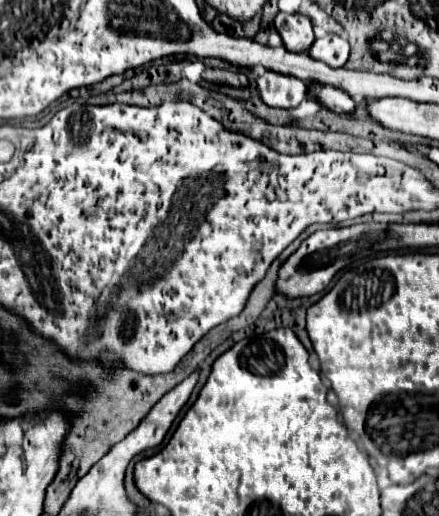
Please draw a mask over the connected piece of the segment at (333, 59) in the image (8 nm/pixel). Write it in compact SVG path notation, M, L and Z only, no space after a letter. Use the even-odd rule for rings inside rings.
M327 34L323 38L317 38L311 44L309 56L325 62L331 68L341 68L345 66L347 56L349 56L349 42L337 34Z

